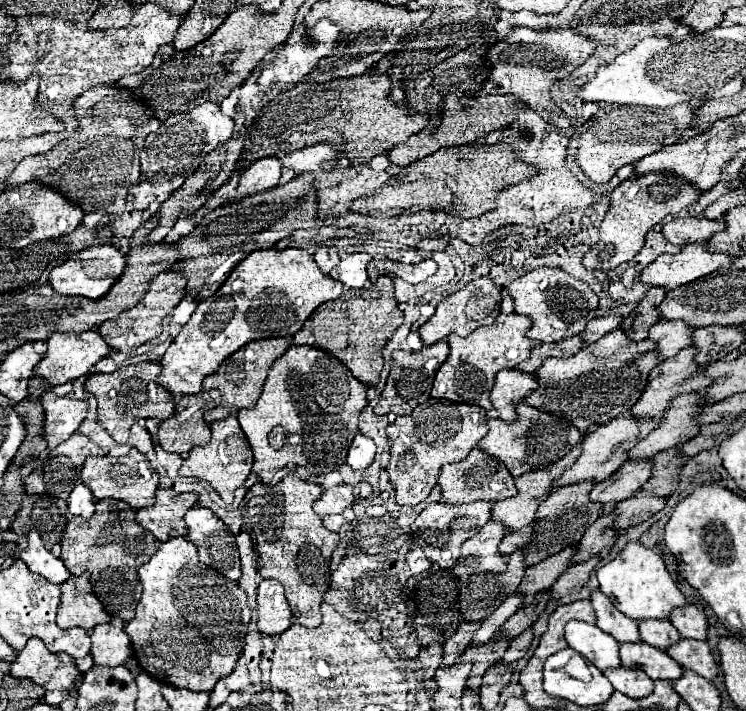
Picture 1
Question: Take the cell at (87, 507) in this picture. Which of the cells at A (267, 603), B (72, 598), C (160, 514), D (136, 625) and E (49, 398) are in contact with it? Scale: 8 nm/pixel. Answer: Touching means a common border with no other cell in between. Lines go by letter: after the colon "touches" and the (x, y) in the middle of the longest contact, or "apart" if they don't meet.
A: apart
B: apart
C: apart
D: apart
E: apart

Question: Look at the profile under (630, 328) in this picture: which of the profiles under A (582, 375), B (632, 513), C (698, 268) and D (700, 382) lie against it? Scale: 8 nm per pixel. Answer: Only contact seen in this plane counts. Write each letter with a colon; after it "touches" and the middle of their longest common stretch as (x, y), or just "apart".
A: touches (631, 338)
B: apart
C: touches (659, 286)
D: apart

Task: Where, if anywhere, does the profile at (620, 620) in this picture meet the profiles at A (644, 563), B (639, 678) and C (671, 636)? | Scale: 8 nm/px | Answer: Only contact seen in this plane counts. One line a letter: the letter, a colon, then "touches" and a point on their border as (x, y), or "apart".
A: touches (617, 607)
B: apart
C: touches (639, 631)

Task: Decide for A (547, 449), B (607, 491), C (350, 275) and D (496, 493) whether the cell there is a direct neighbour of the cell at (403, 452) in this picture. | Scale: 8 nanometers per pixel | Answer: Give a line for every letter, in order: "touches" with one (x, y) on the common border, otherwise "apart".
A: touches (487, 432)
B: apart
C: apart
D: touches (454, 463)

